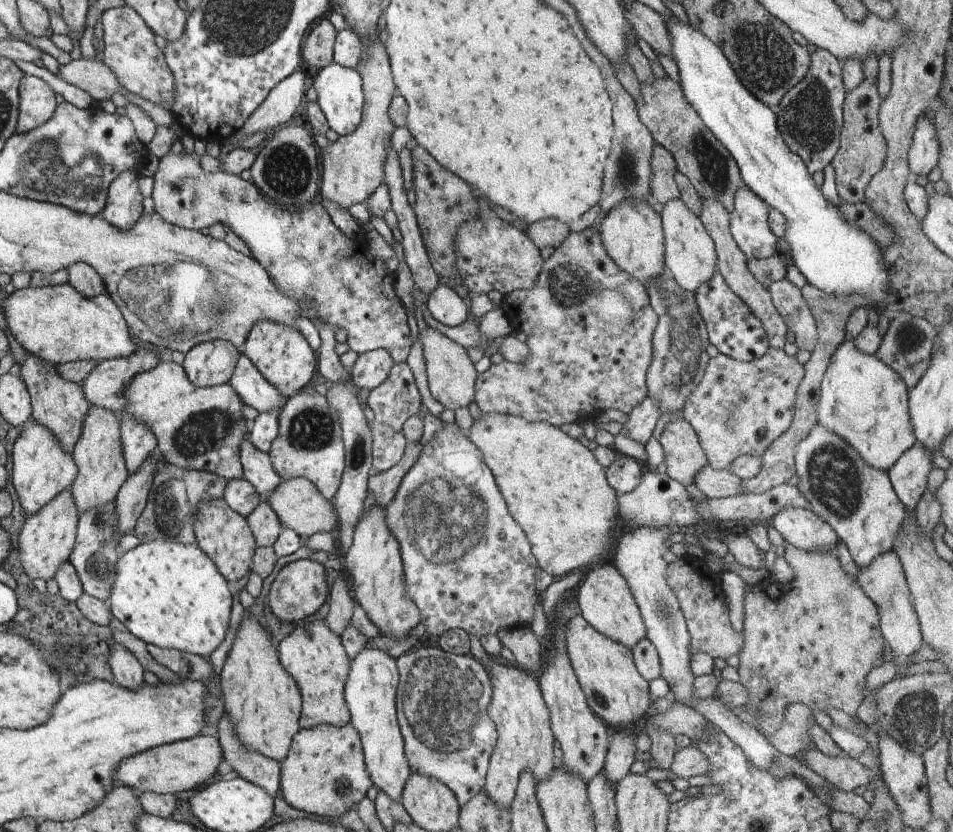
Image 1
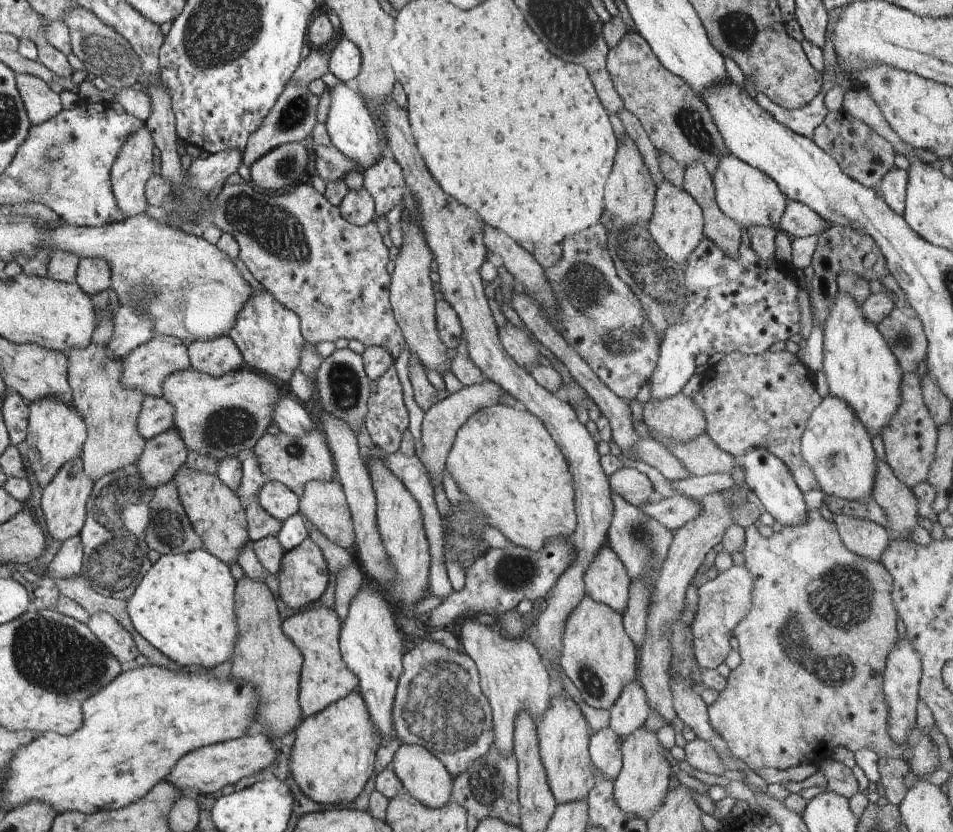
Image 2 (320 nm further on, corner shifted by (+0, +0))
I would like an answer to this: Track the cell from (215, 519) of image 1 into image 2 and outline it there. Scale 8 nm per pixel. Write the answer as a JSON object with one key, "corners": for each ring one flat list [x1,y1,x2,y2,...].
{"corners":[[186,465,180,468,172,480,178,486,179,498,191,525,203,540,204,549,228,564,237,562,243,546,250,541,246,513,239,495,217,475,197,471]]}

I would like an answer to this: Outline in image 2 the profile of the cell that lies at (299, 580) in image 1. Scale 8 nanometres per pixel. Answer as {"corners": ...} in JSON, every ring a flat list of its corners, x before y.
{"corners":[[303,542,283,554,279,578,279,593,290,608,302,608,316,602,328,585,329,567,320,547,314,542]]}

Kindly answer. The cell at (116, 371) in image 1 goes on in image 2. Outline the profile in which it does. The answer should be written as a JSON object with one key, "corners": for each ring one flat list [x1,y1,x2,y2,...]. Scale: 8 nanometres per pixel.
{"corners":[[159,335,152,337,147,343,131,350,123,362,121,382,129,389,140,389,145,396,163,396,163,382,172,373,179,373,192,368,190,351,184,345,183,339]]}

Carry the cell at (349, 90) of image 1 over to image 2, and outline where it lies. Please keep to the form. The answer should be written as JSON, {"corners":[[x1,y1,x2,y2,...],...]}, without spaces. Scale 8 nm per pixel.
{"corners":[[345,83,338,84,330,89,332,99,328,118,325,122,330,140,336,149,355,161,358,168,364,168,365,171,374,166,385,155,378,126,360,94,354,92]]}

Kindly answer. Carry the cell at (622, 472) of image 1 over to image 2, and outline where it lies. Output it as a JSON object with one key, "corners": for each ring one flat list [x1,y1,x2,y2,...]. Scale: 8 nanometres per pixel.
{"corners":[[624,467,609,476,610,489,634,506,648,502,654,491,653,484,646,474,632,467]]}

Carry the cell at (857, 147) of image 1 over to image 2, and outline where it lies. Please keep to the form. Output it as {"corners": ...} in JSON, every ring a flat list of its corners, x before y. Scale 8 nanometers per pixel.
{"corners":[[840,109,828,112,826,118,815,128,813,141,839,164,844,174,865,187,878,188,882,177,894,167,896,155,893,146,872,130,865,122]]}

